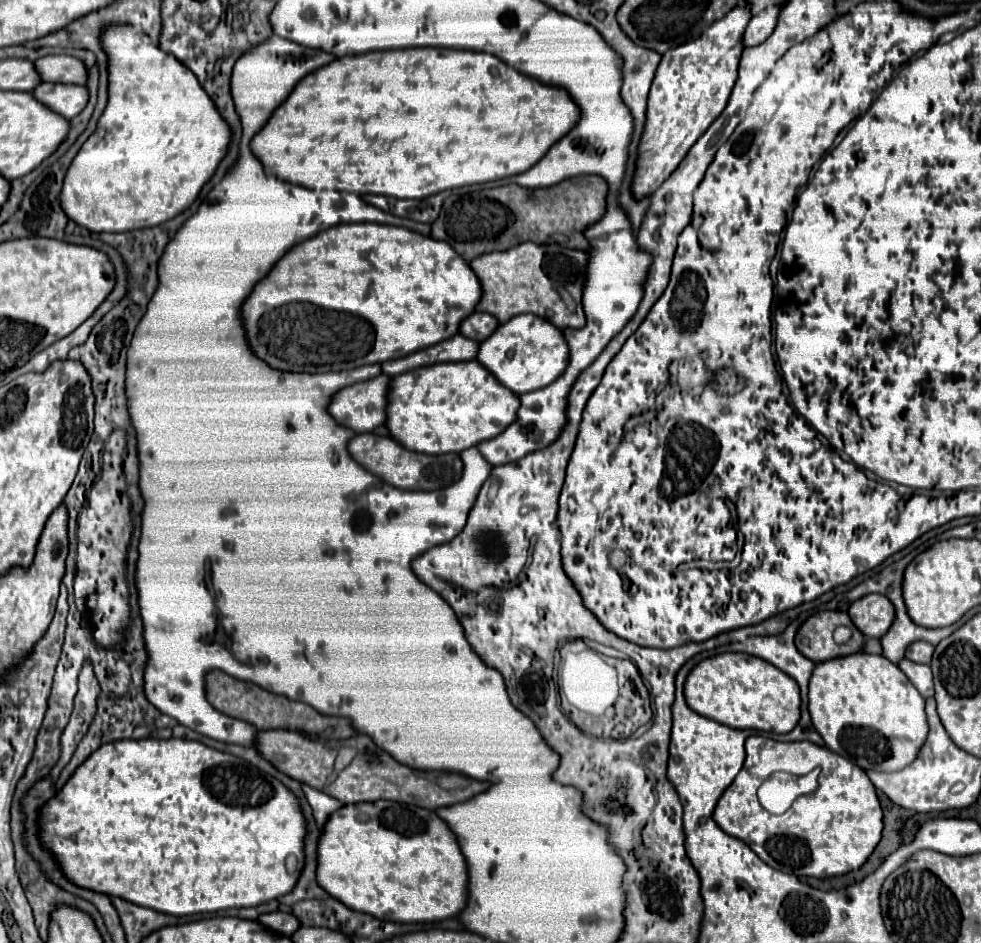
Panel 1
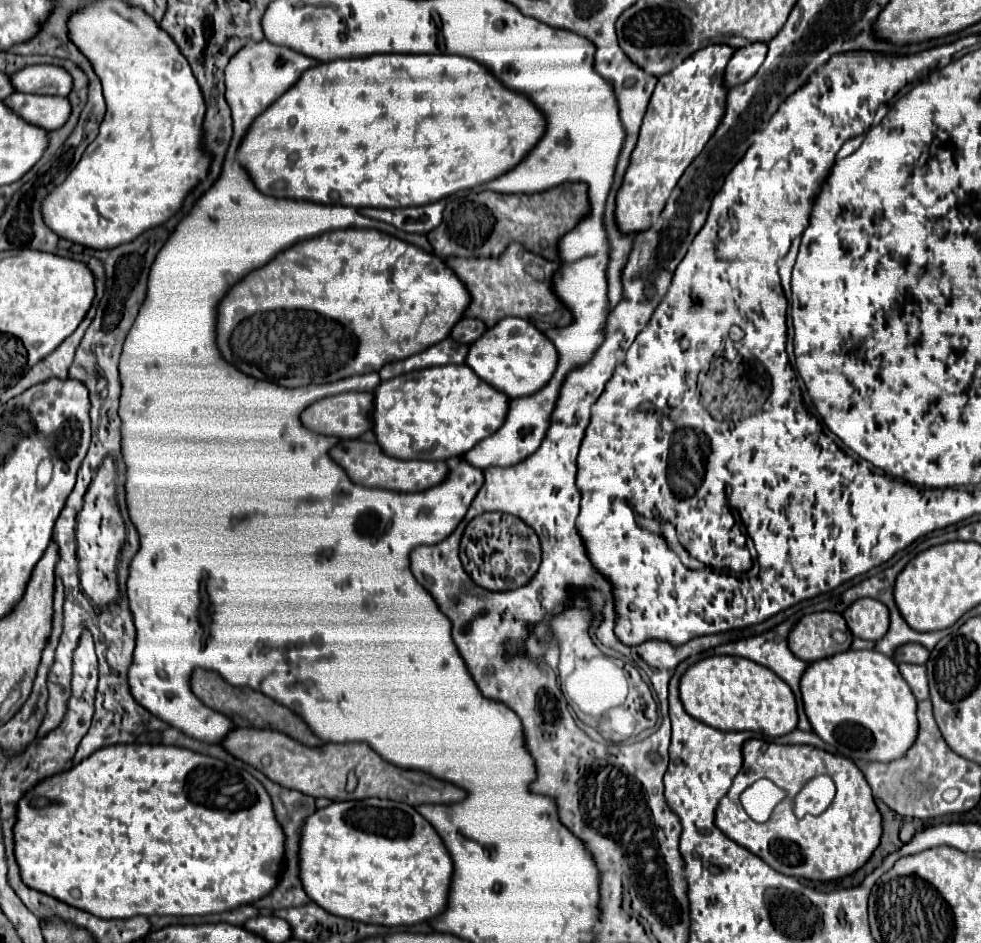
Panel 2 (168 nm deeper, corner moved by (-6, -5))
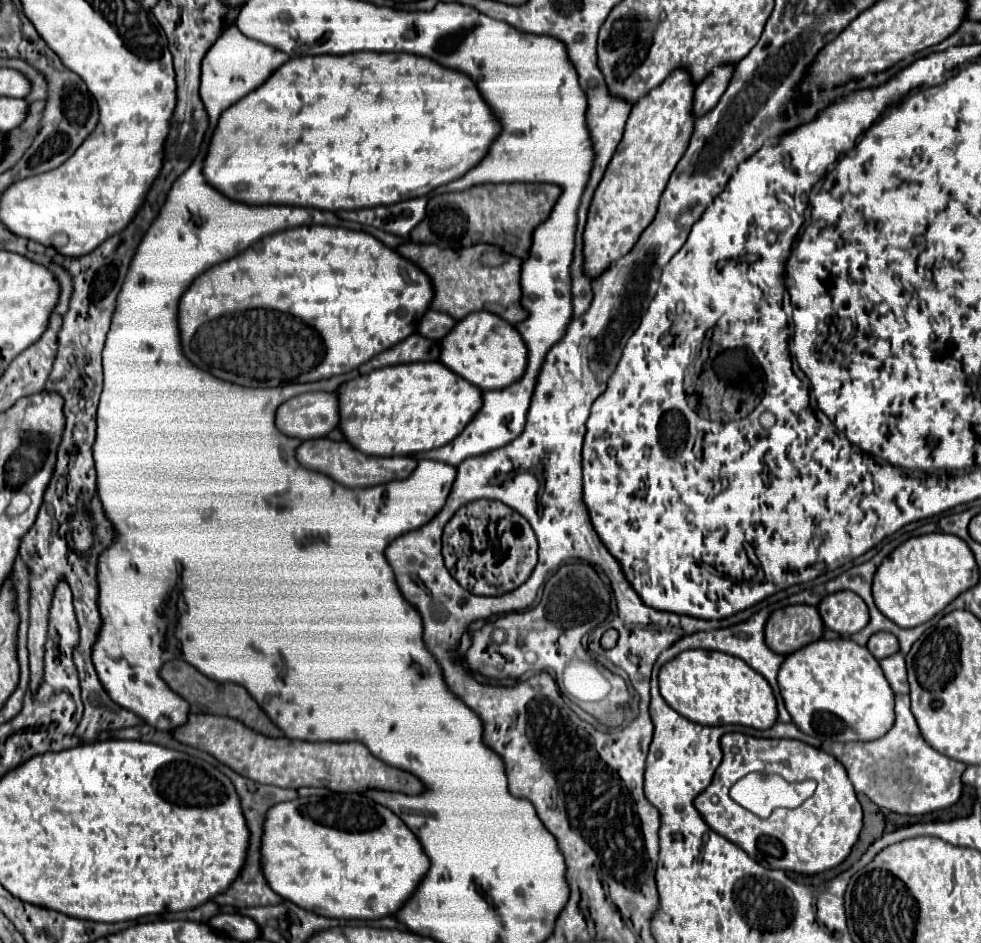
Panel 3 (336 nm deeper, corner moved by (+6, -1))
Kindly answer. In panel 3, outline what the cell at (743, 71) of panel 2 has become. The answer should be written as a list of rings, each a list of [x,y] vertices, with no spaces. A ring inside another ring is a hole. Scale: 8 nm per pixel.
[[[725,63],[719,65],[713,75],[709,73],[695,89],[695,101],[693,101],[693,113],[695,117],[699,117],[701,113],[707,113],[713,105],[717,105],[717,101],[721,99],[721,95],[725,93],[731,77],[735,71],[735,63]]]

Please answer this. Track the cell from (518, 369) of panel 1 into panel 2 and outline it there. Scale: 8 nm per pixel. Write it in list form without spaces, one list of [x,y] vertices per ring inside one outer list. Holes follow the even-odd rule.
[[[507,317],[489,327],[481,339],[469,345],[469,357],[465,365],[473,369],[479,379],[515,399],[537,393],[537,389],[541,389],[551,379],[557,367],[557,351],[535,325],[519,317]]]

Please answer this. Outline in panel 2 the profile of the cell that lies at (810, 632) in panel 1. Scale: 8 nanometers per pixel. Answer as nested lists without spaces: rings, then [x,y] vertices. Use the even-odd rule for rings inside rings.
[[[819,611],[803,615],[789,631],[787,643],[795,657],[799,657],[805,663],[813,663],[817,659],[831,657],[835,653],[847,651],[851,645],[851,633],[845,625],[845,619],[839,613],[833,611]],[[831,631],[845,631],[847,641],[835,643],[831,639]]]

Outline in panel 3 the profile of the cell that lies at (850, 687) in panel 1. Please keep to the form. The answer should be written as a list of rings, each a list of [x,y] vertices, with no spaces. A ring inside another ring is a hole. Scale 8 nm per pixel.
[[[821,639],[785,657],[779,689],[795,725],[821,741],[875,741],[895,723],[895,693],[879,661],[853,639]]]

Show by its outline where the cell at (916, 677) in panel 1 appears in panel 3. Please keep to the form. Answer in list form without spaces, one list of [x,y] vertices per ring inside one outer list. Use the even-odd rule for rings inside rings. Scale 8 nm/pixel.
[[[895,653],[893,657],[887,657],[879,661],[883,667],[883,673],[893,687],[895,693],[909,693],[909,681],[907,681],[907,669],[905,669],[905,655]]]

